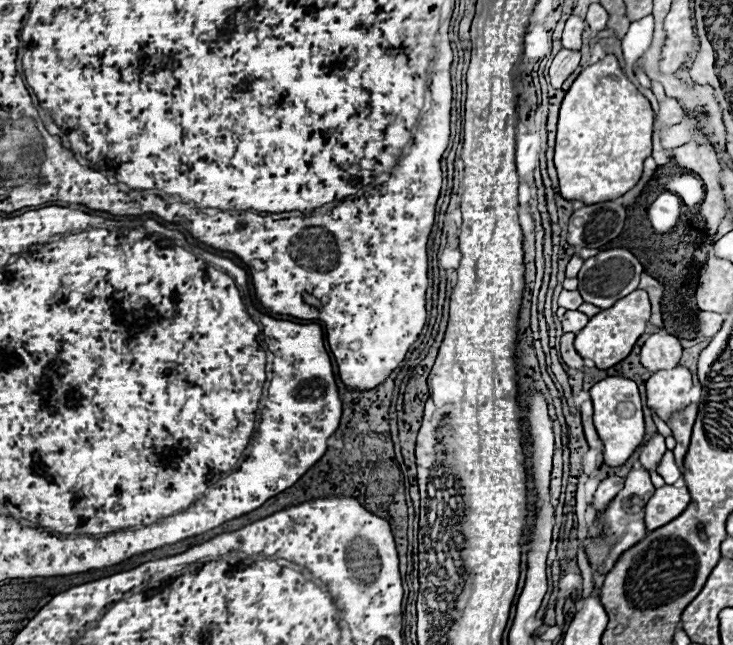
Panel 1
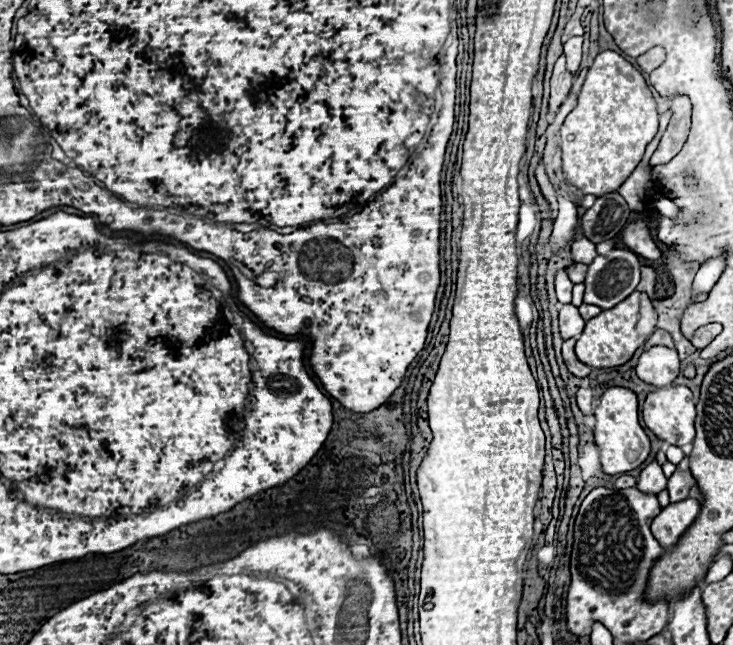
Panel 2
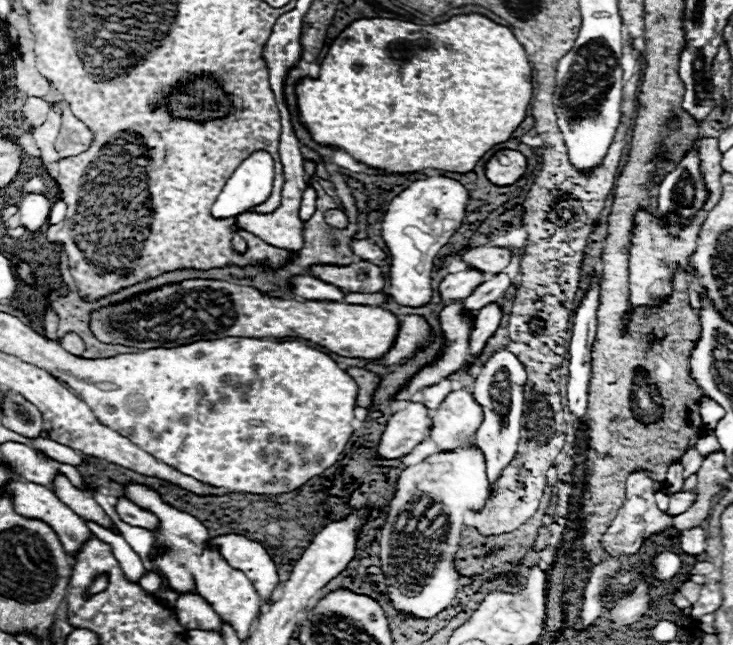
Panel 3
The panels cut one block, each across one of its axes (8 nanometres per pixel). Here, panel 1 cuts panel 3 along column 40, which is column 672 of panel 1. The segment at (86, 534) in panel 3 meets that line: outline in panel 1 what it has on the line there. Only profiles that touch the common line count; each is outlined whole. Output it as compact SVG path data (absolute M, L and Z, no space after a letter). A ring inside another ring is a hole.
M664 486L654 492L650 502L646 504L646 528L654 532L656 528L662 528L670 520L678 518L686 506L690 504L690 492L686 486Z

